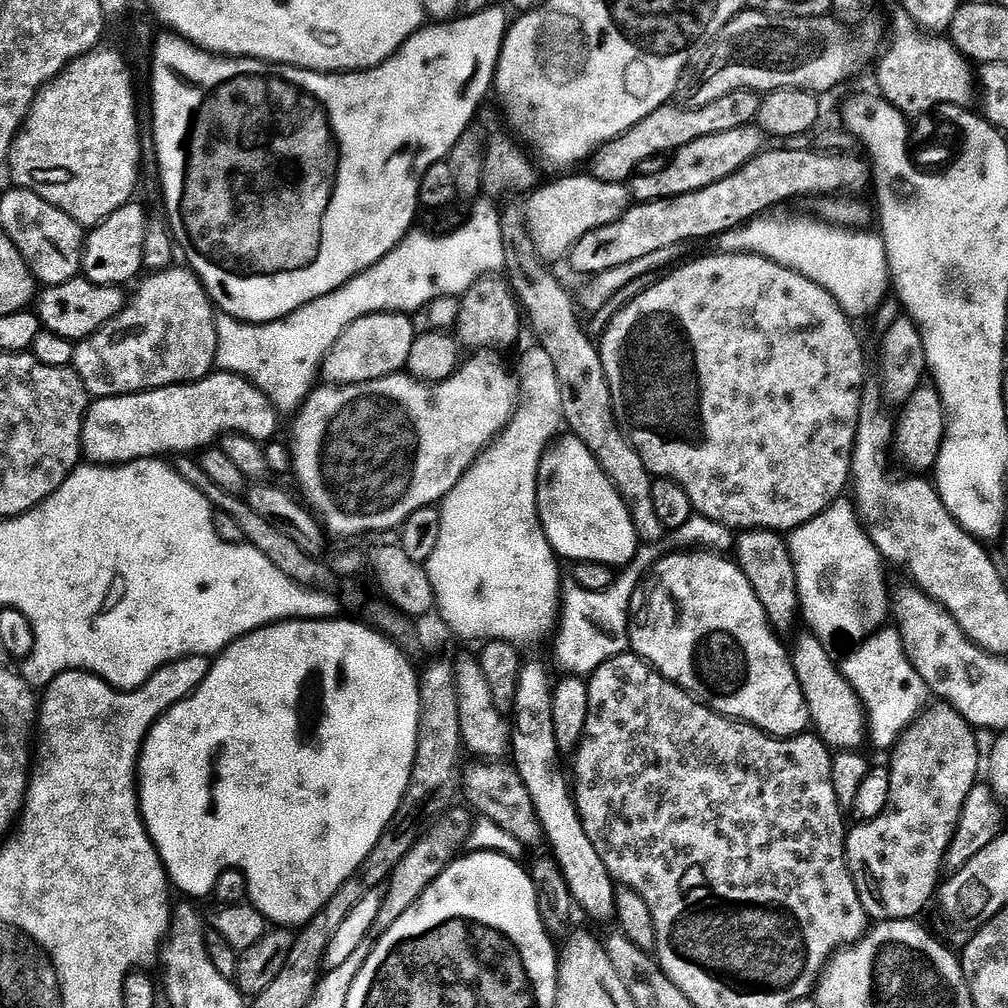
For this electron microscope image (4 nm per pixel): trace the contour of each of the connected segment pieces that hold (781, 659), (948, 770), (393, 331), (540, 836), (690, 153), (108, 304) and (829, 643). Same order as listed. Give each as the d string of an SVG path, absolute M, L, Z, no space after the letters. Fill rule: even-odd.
M681 550L673 551L658 561L654 569L656 581L652 584L652 593L649 594L648 601L640 609L637 607L630 616L628 639L631 651L639 656L641 660L648 661L667 680L674 682L679 688L686 690L691 696L695 696L701 704L707 704L709 708L713 708L714 711L720 712L723 716L730 716L734 720L752 724L755 728L762 729L763 732L767 732L770 736L781 738L785 736L799 736L807 729L804 727L809 727L810 713L802 686L794 674L794 666L792 665L789 649L786 647L786 644L784 648L783 642L780 641L783 639L777 635L772 625L768 623L766 610L762 606L762 602L758 602L758 594L754 594L752 583L746 578L746 574L742 574L742 570L735 559L728 557L727 560L726 557L728 556L717 554L712 550Z
M940 706L944 708L934 708L921 712L919 719L910 727L904 736L901 737L899 744L896 745L891 753L892 764L890 763L890 802L886 806L886 810L882 814L878 814L878 818L867 822L857 823L856 829L849 831L846 836L846 847L848 849L848 869L856 883L858 890L858 898L862 898L862 906L864 911L868 913L873 921L879 922L882 920L911 920L919 917L919 912L927 906L928 903L933 903L934 897L938 892L938 885L942 880L942 869L944 867L944 855L948 853L950 842L956 833L956 827L960 821L962 814L962 806L966 802L966 798L970 794L970 790L978 782L976 776L980 772L980 755L982 749L977 733L974 731L968 719L962 713L956 711L951 706Z
M375 312L372 316L358 318L358 322L354 322L344 331L342 338L332 348L332 353L324 360L323 379L328 379L325 381L329 385L339 386L342 384L361 384L403 373L407 369L410 350L414 346L417 335L418 328L413 317L403 312Z
M476 762L473 768L463 769L463 784L465 798L480 811L479 815L483 819L502 826L502 830L509 832L525 849L532 850L545 843L542 822L538 822L534 802L530 802L530 790L526 790L522 778L511 763Z
M752 124L742 126L738 130L730 130L726 134L710 134L706 138L694 138L694 142L678 149L665 168L660 168L657 172L645 171L643 174L633 176L630 181L631 195L637 201L643 202L706 190L706 186L714 186L714 182L722 182L722 178L730 178L730 174L734 174L765 151L764 139L766 139L764 129Z
M77 278L62 282L53 288L45 287L34 301L34 311L43 331L52 332L71 342L79 342L93 336L102 325L110 322L126 306L126 292L114 284L94 284Z
M840 497L822 514L793 529L788 541L798 578L801 615L808 620L809 631L819 638L826 651L835 653L844 640L861 641L867 633L874 632L886 622L884 620L890 614L892 602L888 600L888 588L882 570L884 559L860 523L855 503L851 499Z

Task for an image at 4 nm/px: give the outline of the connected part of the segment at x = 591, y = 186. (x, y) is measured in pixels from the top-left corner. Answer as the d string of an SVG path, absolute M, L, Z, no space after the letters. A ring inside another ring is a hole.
M592 174L570 176L546 188L537 187L531 195L528 210L532 240L548 260L563 261L586 234L615 223L630 207L630 192L624 184L604 182Z

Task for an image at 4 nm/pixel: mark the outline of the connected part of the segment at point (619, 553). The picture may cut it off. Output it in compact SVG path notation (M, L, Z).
M567 439L553 443L545 452L544 459L540 461L540 481L536 484L536 505L540 511L540 521L544 523L544 532L552 543L552 551L557 557L564 559L565 556L568 562L589 560L607 564L613 570L623 569L635 556L638 545L636 523L616 487L612 485L602 466L598 466L594 454L586 450L582 441Z

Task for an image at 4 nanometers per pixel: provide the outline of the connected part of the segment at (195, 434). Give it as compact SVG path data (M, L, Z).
M216 370L192 384L152 388L134 396L93 399L84 416L80 446L91 463L115 466L132 460L164 458L167 452L192 454L209 447L218 433L240 432L251 440L265 442L276 432L276 416L277 409L249 380Z

